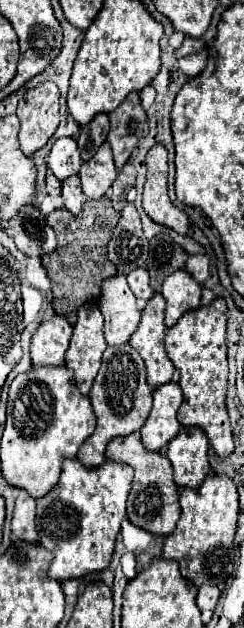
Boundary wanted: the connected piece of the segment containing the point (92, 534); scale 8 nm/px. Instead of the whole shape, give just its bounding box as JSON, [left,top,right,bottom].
[36,459,132,581]

